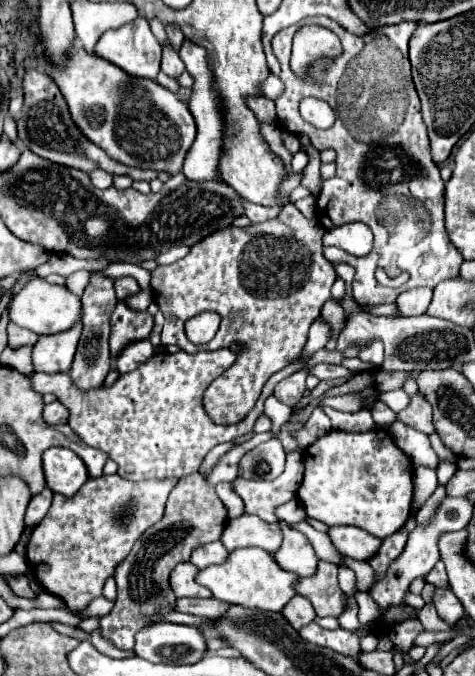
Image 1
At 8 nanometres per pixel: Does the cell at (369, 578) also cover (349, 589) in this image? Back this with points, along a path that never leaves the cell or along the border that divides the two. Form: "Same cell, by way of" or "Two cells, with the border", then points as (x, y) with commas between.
Two cells, with the border (339, 566), (349, 567), (349, 569), (352, 569), (355, 572), (357, 578), (358, 592)

